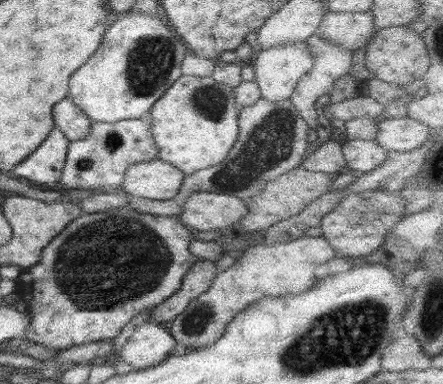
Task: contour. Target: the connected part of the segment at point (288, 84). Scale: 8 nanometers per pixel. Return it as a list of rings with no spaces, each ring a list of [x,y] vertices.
[[[291,42],[291,44],[277,44],[256,53],[252,58],[255,81],[259,86],[261,96],[267,102],[281,102],[290,100],[295,87],[301,77],[313,67],[313,56],[307,48],[306,42]]]

